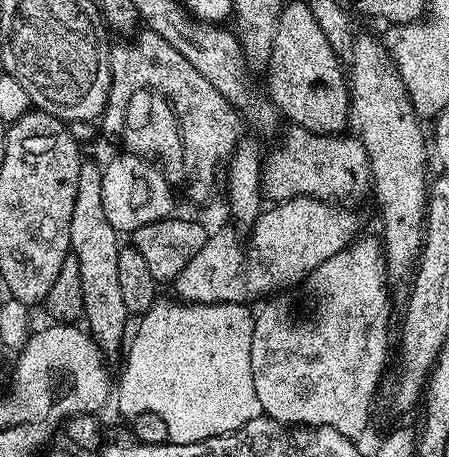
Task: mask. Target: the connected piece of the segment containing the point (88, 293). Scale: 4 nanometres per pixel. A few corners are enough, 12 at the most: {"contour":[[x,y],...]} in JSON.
{"contour":[[80,162],[70,254],[86,326],[122,341],[121,240],[101,201],[103,167]]}

